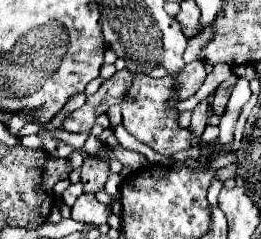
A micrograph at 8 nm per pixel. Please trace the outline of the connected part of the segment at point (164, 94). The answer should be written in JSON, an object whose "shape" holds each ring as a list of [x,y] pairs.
{"shape":[[[195,60],[191,64],[187,64],[183,68],[183,72],[179,72],[179,88],[175,88],[175,80],[167,80],[167,78],[151,78],[147,74],[133,74],[133,82],[131,88],[127,90],[127,96],[123,96],[123,104],[121,104],[122,124],[127,131],[135,136],[137,140],[143,144],[147,144],[149,148],[153,148],[155,152],[163,154],[163,156],[173,156],[179,150],[185,150],[191,146],[191,132],[179,126],[179,112],[175,106],[169,104],[169,100],[187,100],[191,98],[203,84],[207,72],[205,72],[205,64],[201,60]]]}

